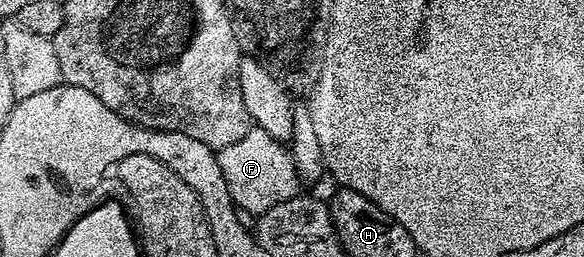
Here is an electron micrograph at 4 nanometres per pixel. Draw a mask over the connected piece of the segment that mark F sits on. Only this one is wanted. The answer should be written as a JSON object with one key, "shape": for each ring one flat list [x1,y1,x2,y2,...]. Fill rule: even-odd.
{"shape":[[251,126,240,141,217,148,216,154,220,161,220,173,224,173,234,206,247,216,263,215,272,209,272,205,280,205,280,201,288,201,293,195,299,194,300,180,289,150,264,129]]}

